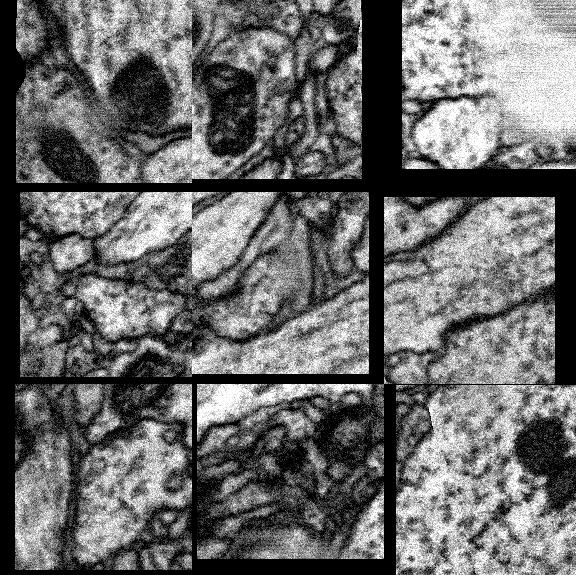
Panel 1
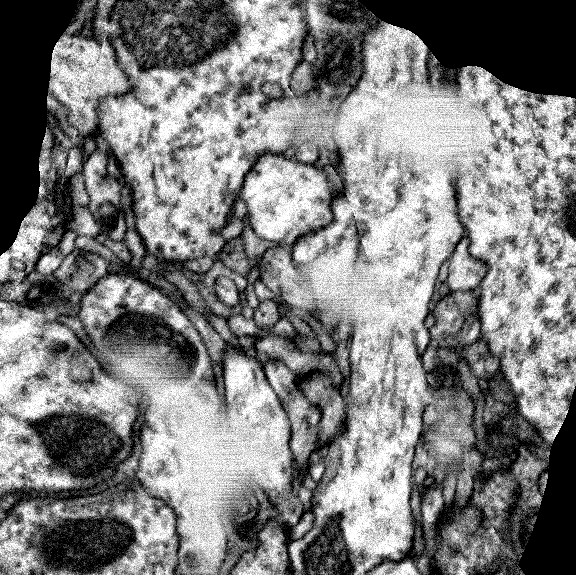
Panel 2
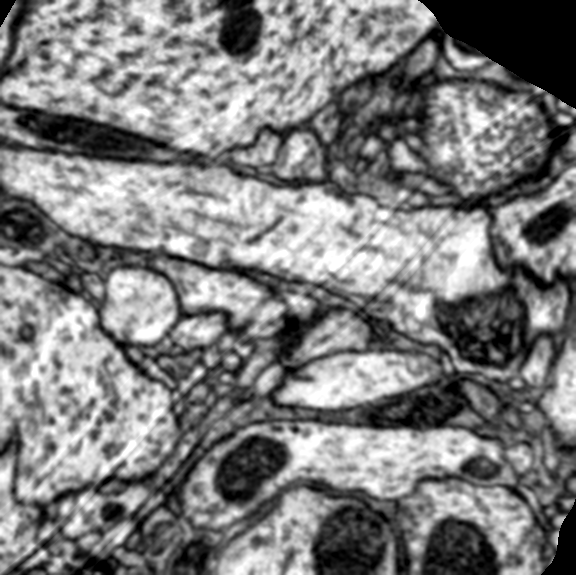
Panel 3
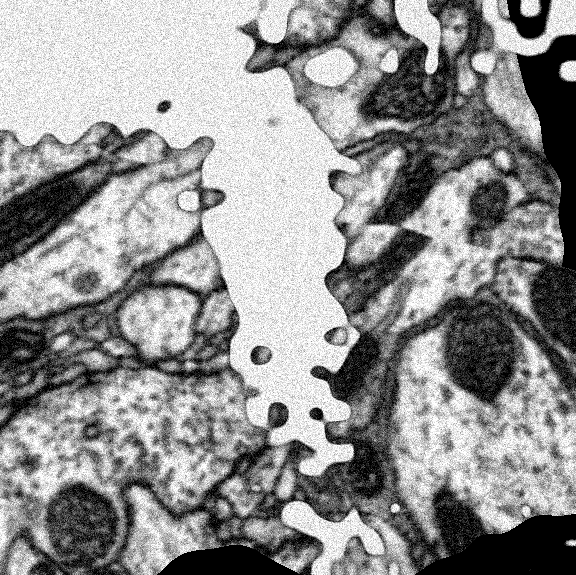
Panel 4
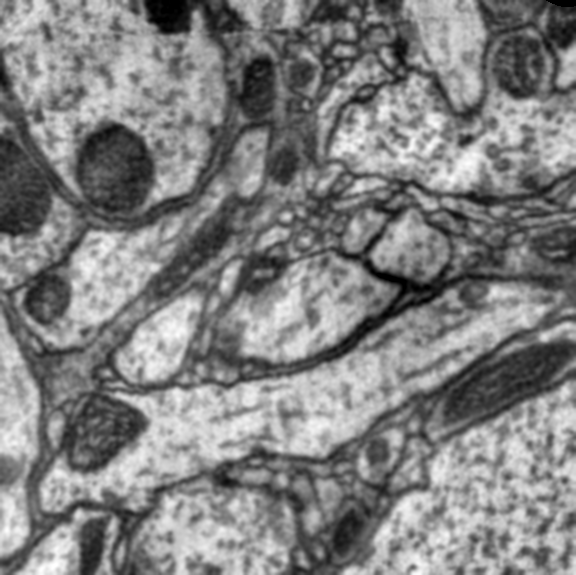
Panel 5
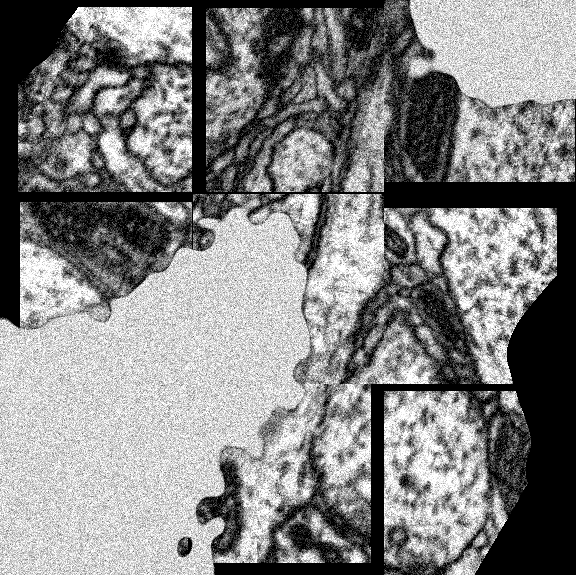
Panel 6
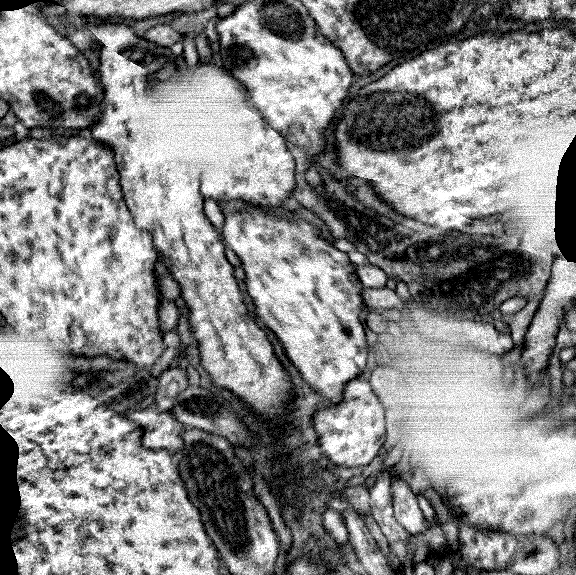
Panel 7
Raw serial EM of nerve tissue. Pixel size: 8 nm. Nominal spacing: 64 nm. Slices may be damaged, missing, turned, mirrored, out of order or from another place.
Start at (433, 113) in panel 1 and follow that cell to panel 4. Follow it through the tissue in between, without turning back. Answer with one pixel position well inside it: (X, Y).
(158, 318)

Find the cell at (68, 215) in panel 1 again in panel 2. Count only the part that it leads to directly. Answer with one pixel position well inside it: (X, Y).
(83, 558)

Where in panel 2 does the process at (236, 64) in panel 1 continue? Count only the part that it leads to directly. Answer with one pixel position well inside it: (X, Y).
(143, 333)

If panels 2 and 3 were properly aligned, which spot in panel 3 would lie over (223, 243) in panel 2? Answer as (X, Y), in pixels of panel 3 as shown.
(163, 380)

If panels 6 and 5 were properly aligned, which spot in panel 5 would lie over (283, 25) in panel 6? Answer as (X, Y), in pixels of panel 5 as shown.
(524, 171)

